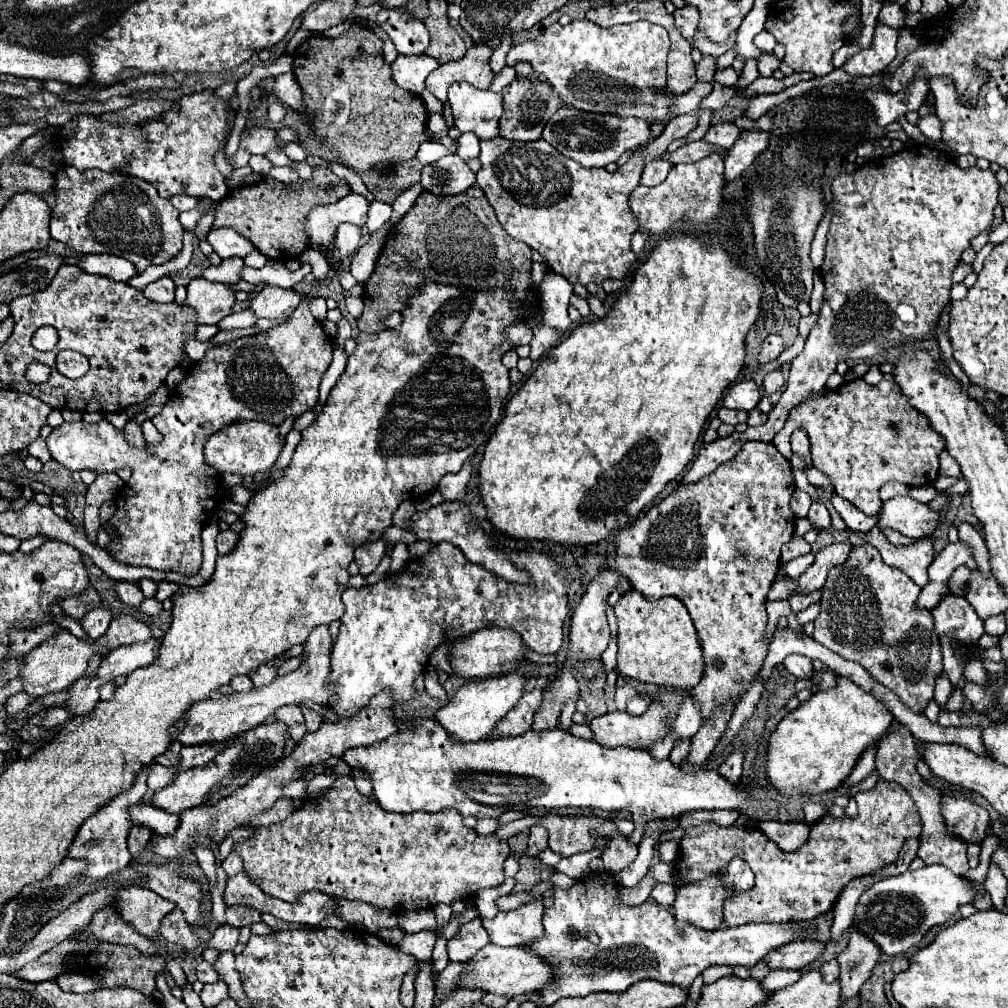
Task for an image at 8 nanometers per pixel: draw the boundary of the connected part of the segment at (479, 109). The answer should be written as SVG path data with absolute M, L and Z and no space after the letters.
M467 82L453 84L449 88L449 104L453 108L455 126L461 132L473 132L479 140L493 140L499 136L499 118L503 114L503 98L489 90L479 90Z

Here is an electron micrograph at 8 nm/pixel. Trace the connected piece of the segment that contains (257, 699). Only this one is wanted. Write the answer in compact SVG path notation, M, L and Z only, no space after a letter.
M328 625L317 626L313 634L309 634L305 642L305 650L301 654L303 662L297 670L289 672L287 676L275 678L269 686L253 688L251 692L237 692L233 696L223 696L219 700L203 700L193 704L187 710L187 724L181 734L177 734L177 740L185 746L195 744L211 744L211 742L227 742L235 738L237 734L243 734L245 730L251 730L253 726L265 724L273 720L273 712L279 706L285 704L299 704L301 700L309 698L315 704L327 706L329 702L337 700L337 694L333 694L333 688L329 688L329 674L331 674L330 653L332 638Z

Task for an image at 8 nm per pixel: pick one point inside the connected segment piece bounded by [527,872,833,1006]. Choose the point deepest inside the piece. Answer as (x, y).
(598, 945)

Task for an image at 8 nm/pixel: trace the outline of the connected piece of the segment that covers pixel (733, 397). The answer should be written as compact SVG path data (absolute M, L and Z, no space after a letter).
M741 380L741 382L733 384L731 390L725 394L723 406L749 412L751 408L757 406L759 398L761 398L761 392L757 390L757 384L753 380Z

